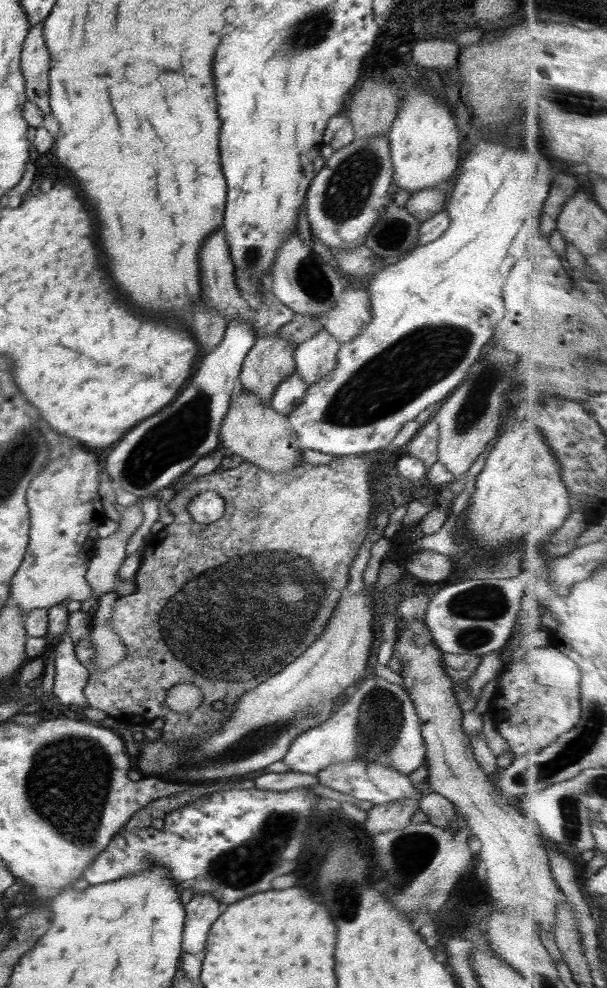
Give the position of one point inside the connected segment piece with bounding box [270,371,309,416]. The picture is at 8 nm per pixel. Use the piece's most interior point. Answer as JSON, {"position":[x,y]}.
{"position":[289,395]}

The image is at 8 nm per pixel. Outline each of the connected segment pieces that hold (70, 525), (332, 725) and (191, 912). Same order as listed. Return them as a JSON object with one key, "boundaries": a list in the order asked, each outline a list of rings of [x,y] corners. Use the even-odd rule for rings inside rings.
{"boundaries":[[[[74,448],[72,458],[58,458],[52,460],[32,482],[28,488],[27,507],[29,508],[29,543],[23,561],[18,567],[14,578],[11,580],[10,601],[17,604],[21,613],[26,615],[35,608],[52,608],[63,601],[89,599],[92,596],[91,586],[85,579],[88,563],[93,552],[88,552],[84,548],[90,530],[100,527],[108,520],[108,515],[99,493],[98,474],[100,474],[96,456],[82,450]]],[[[365,676],[356,688],[326,722],[305,730],[292,741],[283,758],[290,771],[316,775],[332,763],[348,762],[353,758],[389,766],[408,775],[422,766],[427,748],[409,693],[402,686],[378,676]]],[[[200,892],[185,905],[185,910],[182,949],[184,953],[198,955],[204,950],[208,926],[220,916],[220,903],[206,892]]]]}

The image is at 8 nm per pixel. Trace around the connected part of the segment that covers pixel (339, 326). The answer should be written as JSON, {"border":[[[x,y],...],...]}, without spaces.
{"border":[[[346,287],[336,306],[323,317],[324,329],[342,345],[354,340],[371,318],[368,292]]]}

